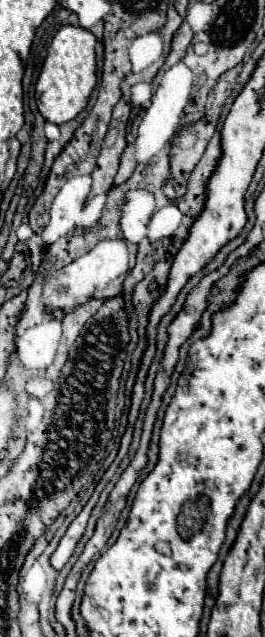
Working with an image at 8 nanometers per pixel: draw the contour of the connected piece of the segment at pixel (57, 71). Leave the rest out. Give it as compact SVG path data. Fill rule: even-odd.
M61 26L59 32L53 36L51 46L47 50L47 58L35 84L35 102L47 122L65 124L87 106L87 100L97 84L95 44L95 36L81 26Z

